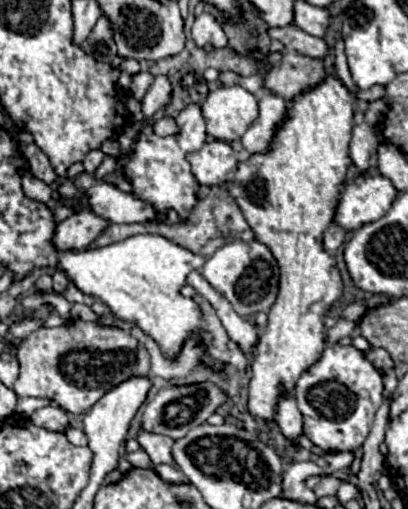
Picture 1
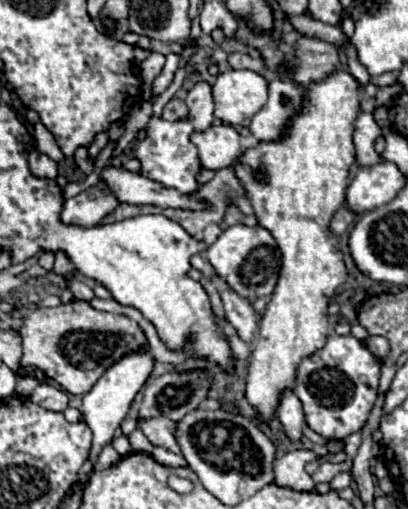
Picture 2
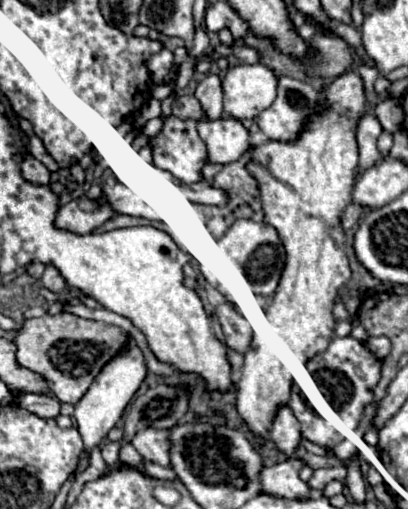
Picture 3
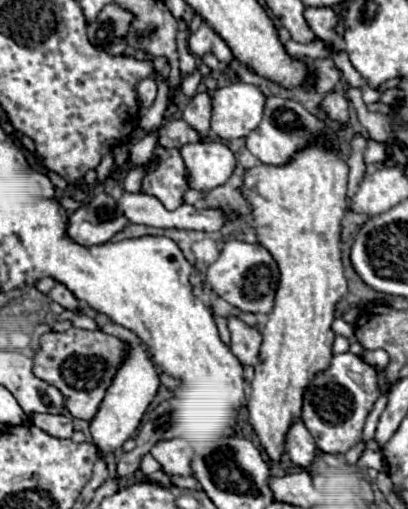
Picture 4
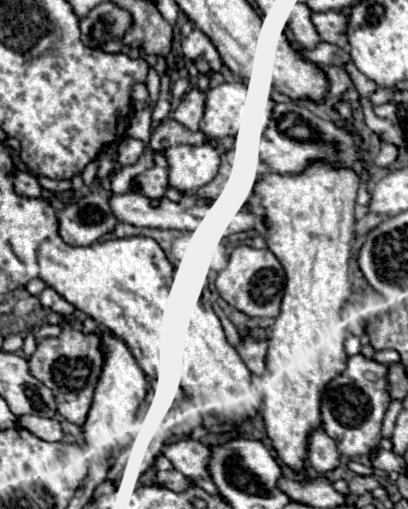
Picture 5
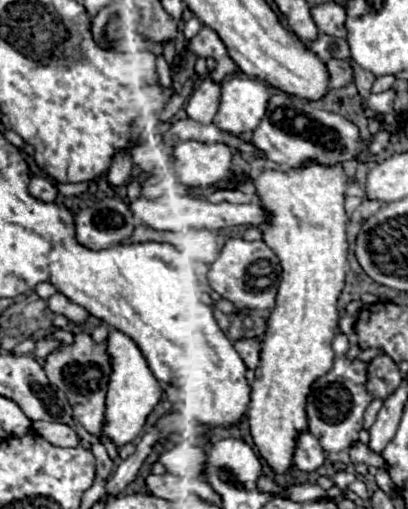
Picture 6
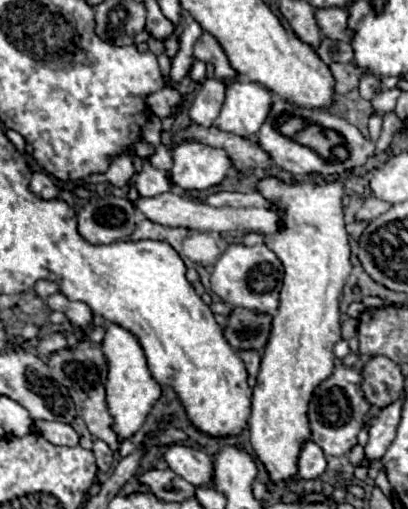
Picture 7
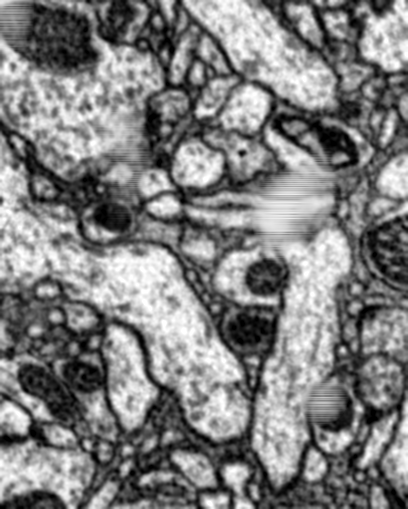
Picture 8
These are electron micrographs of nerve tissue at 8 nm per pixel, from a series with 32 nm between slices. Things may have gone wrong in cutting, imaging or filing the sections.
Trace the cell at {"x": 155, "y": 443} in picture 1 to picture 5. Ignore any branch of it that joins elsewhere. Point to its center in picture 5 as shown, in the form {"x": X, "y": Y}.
{"x": 187, "y": 457}

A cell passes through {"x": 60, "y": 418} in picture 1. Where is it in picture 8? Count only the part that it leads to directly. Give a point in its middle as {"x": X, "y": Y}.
{"x": 58, "y": 435}

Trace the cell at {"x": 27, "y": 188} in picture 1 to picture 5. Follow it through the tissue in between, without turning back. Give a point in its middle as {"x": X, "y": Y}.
{"x": 25, "y": 184}

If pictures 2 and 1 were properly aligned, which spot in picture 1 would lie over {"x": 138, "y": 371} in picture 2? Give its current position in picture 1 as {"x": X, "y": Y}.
{"x": 139, "y": 390}

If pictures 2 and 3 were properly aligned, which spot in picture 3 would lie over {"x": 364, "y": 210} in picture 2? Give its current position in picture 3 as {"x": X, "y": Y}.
{"x": 366, "y": 211}

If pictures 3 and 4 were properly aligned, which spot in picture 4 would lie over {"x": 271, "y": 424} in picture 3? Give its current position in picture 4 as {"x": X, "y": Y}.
{"x": 282, "y": 432}

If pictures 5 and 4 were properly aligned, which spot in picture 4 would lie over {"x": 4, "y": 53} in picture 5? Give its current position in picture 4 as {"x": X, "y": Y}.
{"x": 16, "y": 53}

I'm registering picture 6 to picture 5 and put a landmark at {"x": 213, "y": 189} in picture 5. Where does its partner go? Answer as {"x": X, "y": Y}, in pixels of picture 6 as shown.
{"x": 228, "y": 185}

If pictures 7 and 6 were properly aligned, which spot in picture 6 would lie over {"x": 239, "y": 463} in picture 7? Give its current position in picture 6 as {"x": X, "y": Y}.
{"x": 239, "y": 459}

